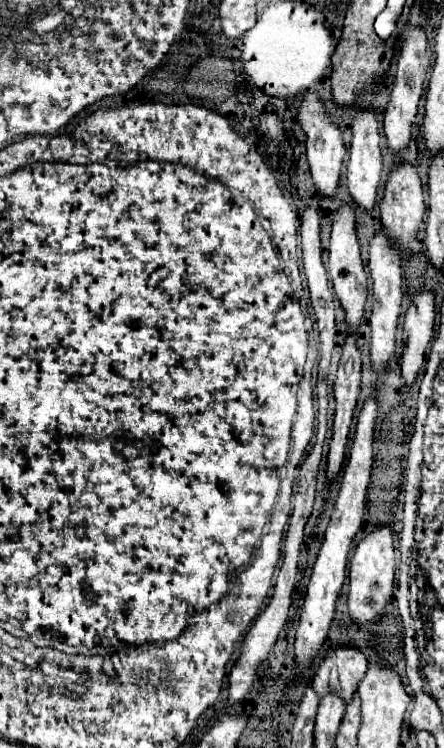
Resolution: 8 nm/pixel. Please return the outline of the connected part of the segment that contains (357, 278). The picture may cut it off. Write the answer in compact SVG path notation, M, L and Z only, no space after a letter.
M341 205L337 211L333 211L333 229L331 229L331 245L329 245L329 273L333 279L333 287L337 291L337 297L345 309L349 333L355 333L363 319L363 307L367 299L367 277L363 269L363 261L359 255L359 241L357 241L357 223L355 223L355 211L349 205Z

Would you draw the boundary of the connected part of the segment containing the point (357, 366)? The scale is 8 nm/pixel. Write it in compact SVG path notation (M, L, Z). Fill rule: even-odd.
M347 335L343 345L343 355L337 367L337 379L333 383L337 407L335 407L335 421L333 421L333 439L327 459L329 481L341 471L341 465L345 461L345 445L349 437L353 411L357 405L359 379L361 379L361 353L355 345L355 337Z

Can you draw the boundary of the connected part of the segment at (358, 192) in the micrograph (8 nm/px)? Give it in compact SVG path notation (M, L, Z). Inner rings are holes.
M359 109L355 119L353 119L353 139L349 145L349 165L347 165L347 187L351 191L353 201L371 211L375 207L375 195L377 195L377 185L381 177L381 133L379 133L379 123L373 111L369 109Z

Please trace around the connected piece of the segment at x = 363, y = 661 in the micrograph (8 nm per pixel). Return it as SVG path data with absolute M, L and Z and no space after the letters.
M331 647L317 667L317 673L313 677L313 689L319 697L333 691L335 695L343 697L343 701L351 701L367 667L369 661L361 649Z

